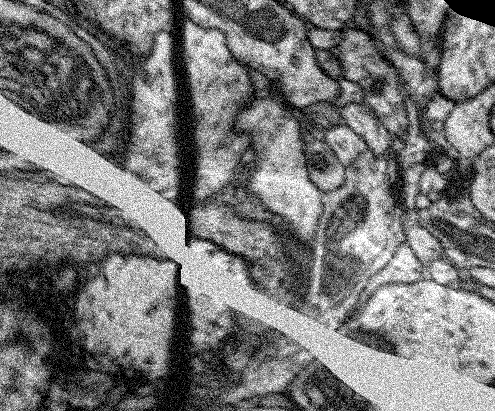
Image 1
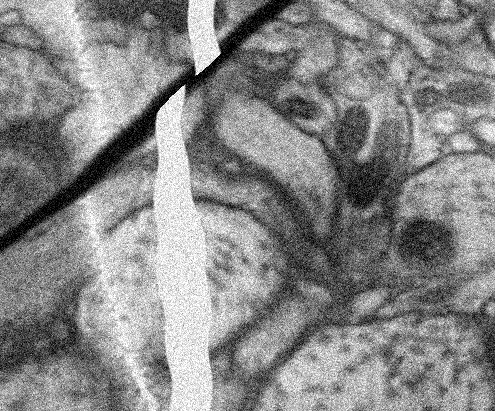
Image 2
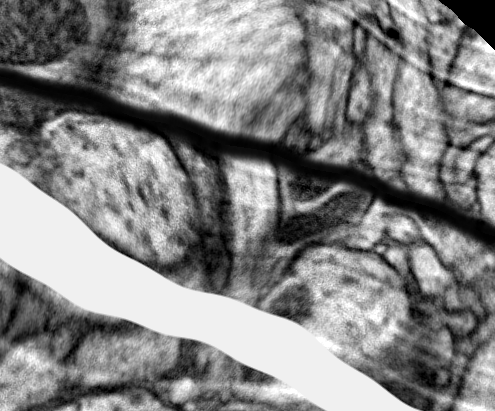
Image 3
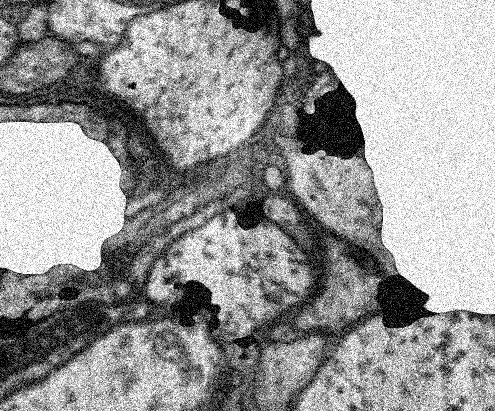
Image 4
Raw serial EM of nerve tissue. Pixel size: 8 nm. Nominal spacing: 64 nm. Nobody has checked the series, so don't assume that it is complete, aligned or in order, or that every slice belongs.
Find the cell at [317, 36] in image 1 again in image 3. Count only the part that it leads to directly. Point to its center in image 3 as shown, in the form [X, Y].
[375, 41]

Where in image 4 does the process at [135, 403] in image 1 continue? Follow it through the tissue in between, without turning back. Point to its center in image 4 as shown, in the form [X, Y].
[281, 333]

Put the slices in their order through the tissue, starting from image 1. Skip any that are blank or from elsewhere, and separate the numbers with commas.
1, 2, 3, 4

